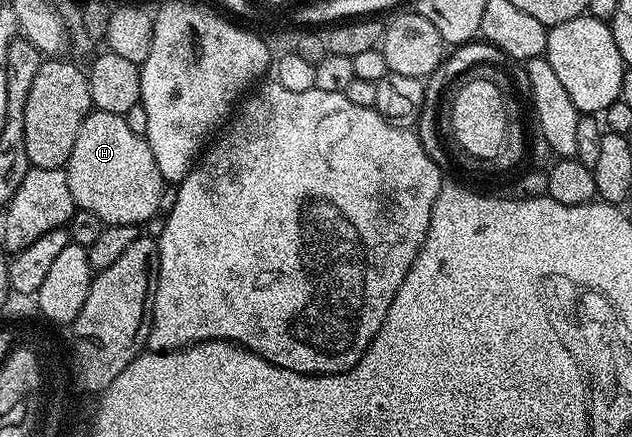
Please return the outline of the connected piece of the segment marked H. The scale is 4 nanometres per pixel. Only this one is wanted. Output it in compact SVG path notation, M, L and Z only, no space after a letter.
M96 109L90 111L83 125L79 125L79 137L75 137L75 145L71 149L67 174L74 204L80 210L95 213L95 217L99 217L106 225L131 225L132 223L144 225L153 214L162 210L163 180L159 173L159 165L155 165L155 157L144 135L136 135L128 127L124 115Z

